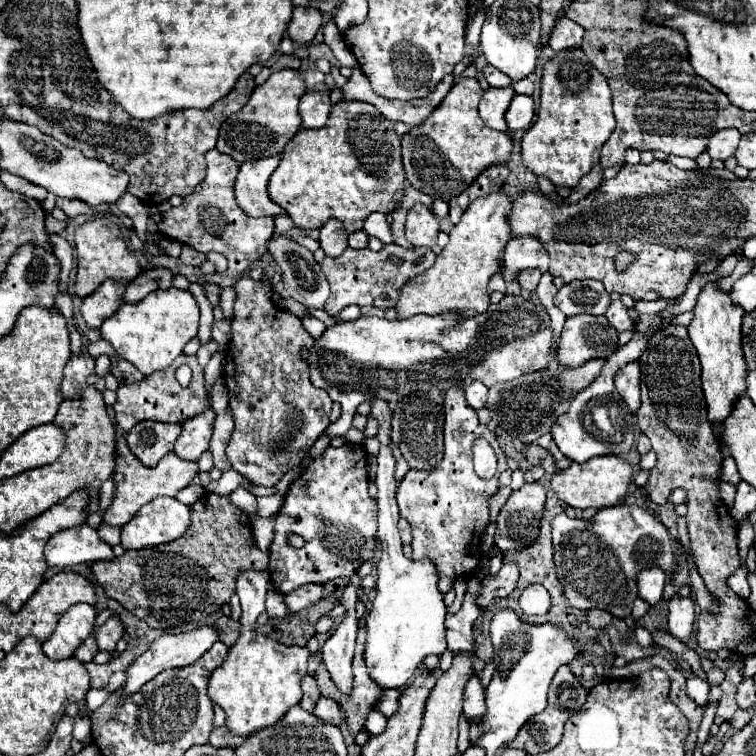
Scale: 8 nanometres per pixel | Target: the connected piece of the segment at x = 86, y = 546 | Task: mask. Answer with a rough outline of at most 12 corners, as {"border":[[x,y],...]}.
{"border":[[89,525],[57,531],[45,545],[47,567],[113,557]]}

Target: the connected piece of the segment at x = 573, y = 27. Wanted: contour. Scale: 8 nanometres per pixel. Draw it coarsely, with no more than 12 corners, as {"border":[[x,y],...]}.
{"border":[[561,17],[549,37],[553,53],[581,46],[584,29]]}

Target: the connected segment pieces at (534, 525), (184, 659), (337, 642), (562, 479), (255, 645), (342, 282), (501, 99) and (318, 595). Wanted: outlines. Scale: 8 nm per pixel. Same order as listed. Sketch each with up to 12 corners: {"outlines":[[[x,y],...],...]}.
{"outlines":[[[525,483],[497,517],[501,551],[537,539],[545,489]],[[213,627],[161,635],[125,669],[133,695],[171,667],[195,663],[219,639]],[[361,577],[343,591],[343,619],[321,647],[331,679],[351,691],[351,659],[357,637],[355,603]],[[617,455],[551,477],[569,507],[623,503],[633,469]],[[267,573],[237,577],[241,635],[209,679],[237,737],[301,703],[307,647],[255,631]],[[387,243],[325,257],[325,311],[397,303],[435,263],[429,247]],[[489,87],[479,103],[487,127],[509,133],[505,123],[513,87]],[[307,583],[285,595],[291,611],[307,609],[323,599],[323,585]]]}

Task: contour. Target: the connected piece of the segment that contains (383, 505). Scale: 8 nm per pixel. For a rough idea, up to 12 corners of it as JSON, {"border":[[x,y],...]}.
{"border":[[391,409],[379,423],[381,555],[365,663],[383,689],[407,685],[447,649],[439,569],[407,559],[397,531]]}

